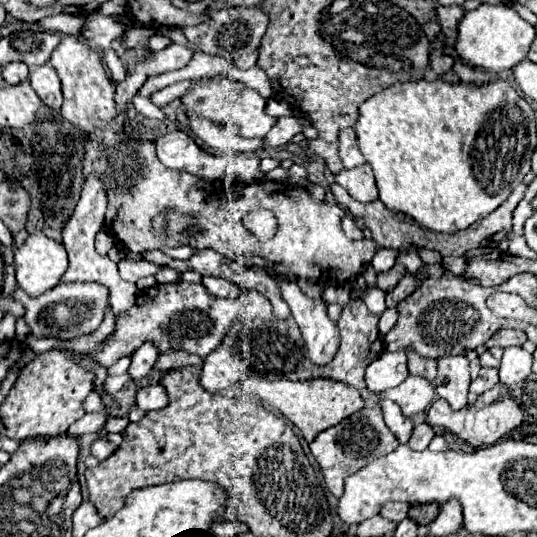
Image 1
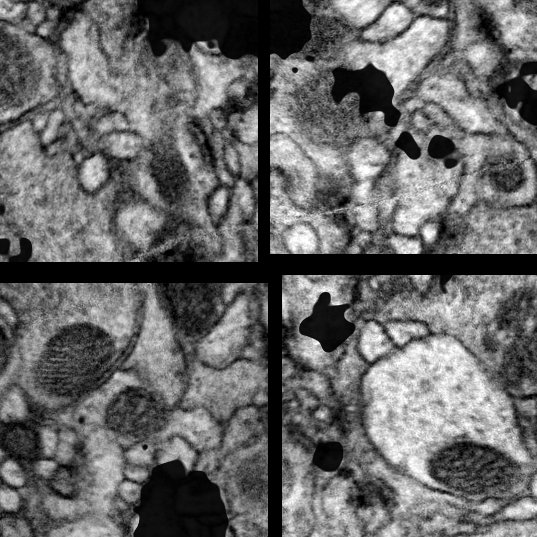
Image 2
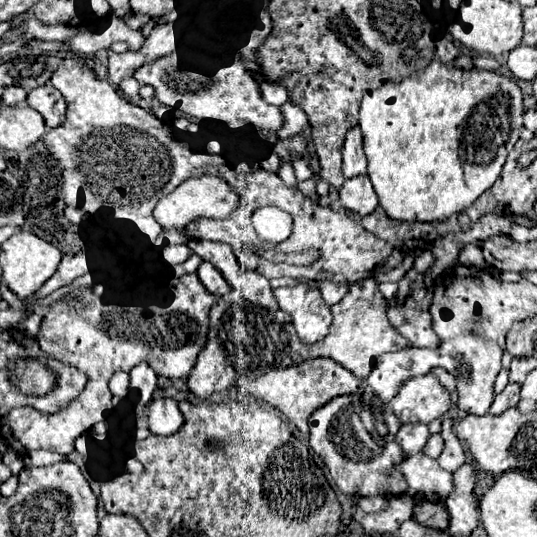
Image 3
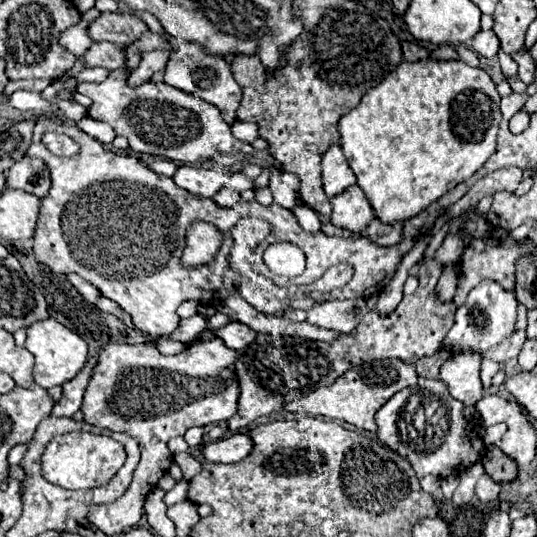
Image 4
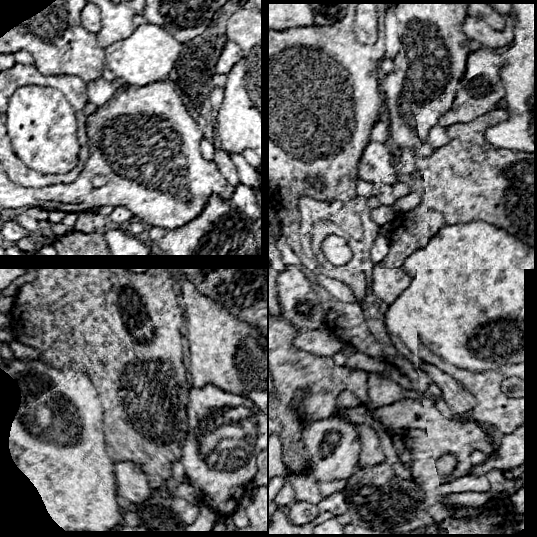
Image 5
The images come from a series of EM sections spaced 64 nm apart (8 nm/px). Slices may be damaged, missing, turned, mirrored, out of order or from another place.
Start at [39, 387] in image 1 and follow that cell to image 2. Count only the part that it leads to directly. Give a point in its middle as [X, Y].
[174, 168]

